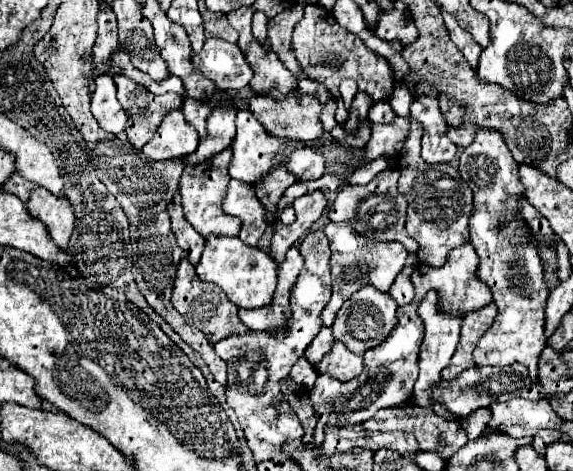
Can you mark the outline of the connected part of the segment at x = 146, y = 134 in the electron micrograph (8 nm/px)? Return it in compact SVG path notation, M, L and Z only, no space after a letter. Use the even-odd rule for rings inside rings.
M113 74L113 82L117 86L117 100L129 118L125 130L135 148L143 148L153 138L167 112L183 104L179 94L167 92L167 96L157 96L123 74Z

